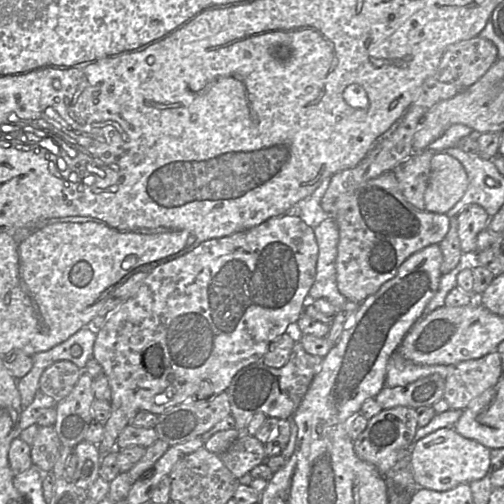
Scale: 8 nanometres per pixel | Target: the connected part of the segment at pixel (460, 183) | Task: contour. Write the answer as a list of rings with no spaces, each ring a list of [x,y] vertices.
[[[435,153],[430,163],[430,178],[424,193],[425,210],[446,214],[465,194],[467,173],[454,157]]]

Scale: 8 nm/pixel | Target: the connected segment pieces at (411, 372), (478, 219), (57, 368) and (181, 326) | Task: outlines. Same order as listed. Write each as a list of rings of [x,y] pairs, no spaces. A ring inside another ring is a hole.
[[[395,351],[387,363],[384,385],[388,388],[405,386],[433,374],[438,374],[445,380],[448,374],[448,366],[413,363],[403,358],[398,351]]]
[[[477,204],[465,207],[456,217],[462,252],[464,256],[475,255],[477,236],[486,228],[491,217]]]
[[[57,361],[42,373],[39,380],[39,389],[44,394],[52,397],[57,403],[68,396],[82,372],[71,361]]]
[[[280,215],[269,218],[258,226],[236,232],[232,235],[213,238],[200,243],[195,249],[162,264],[147,273],[146,279],[136,293],[123,301],[107,318],[105,324],[97,330],[93,347],[93,358],[102,366],[111,389],[111,413],[104,424],[104,434],[97,445],[103,455],[116,450],[116,440],[121,431],[139,411],[162,414],[170,407],[190,400],[208,399],[228,389],[234,376],[244,367],[262,361],[268,347],[278,336],[286,332],[288,326],[297,323],[309,301],[309,290],[316,276],[318,245],[314,230],[301,218],[293,215]]]

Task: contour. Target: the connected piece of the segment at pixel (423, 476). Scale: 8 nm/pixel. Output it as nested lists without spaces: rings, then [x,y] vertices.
[[[453,427],[441,428],[413,443],[411,466],[417,487],[446,491],[483,478],[490,467],[490,449],[463,437]]]

